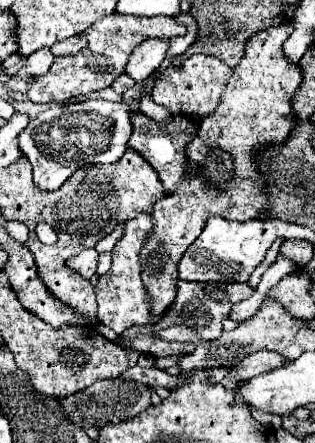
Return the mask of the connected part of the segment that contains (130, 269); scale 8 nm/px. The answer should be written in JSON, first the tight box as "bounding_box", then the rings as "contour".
{"bounding_box":[96,215,152,335],"contour":[[[140,215],[136,219],[130,219],[124,225],[124,233],[112,249],[112,267],[106,275],[102,275],[98,279],[98,285],[96,285],[98,321],[102,325],[110,327],[116,335],[120,335],[124,329],[128,329],[132,325],[146,325],[152,319],[148,295],[140,281],[140,261],[138,261],[138,253],[140,253],[142,243],[150,229],[152,229],[150,215]]]}

